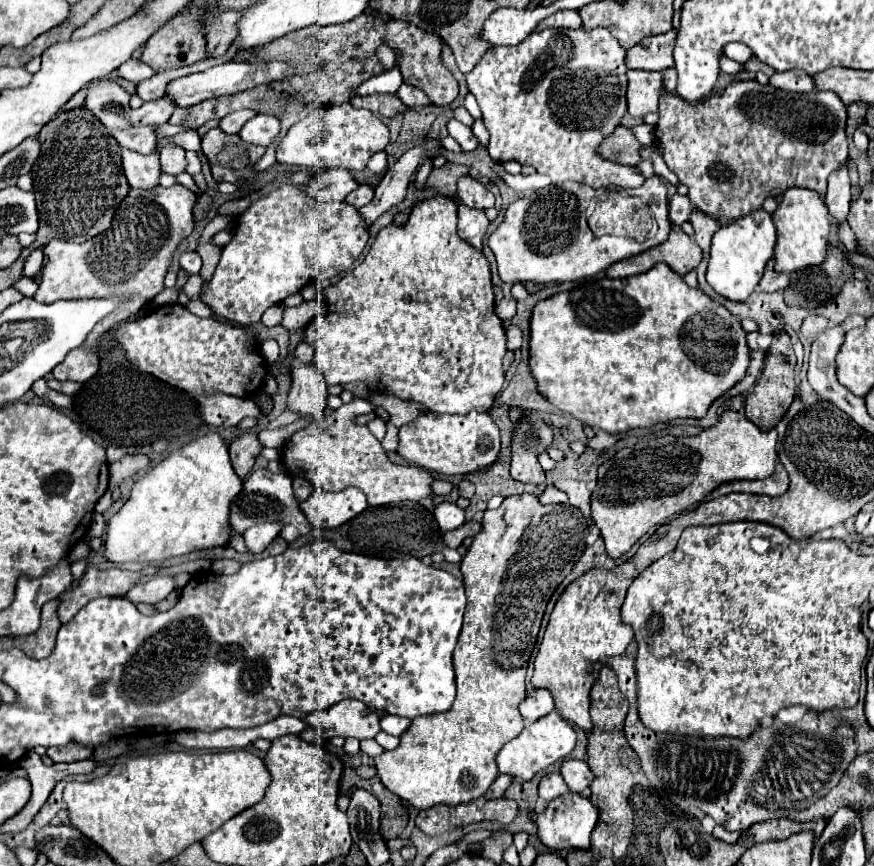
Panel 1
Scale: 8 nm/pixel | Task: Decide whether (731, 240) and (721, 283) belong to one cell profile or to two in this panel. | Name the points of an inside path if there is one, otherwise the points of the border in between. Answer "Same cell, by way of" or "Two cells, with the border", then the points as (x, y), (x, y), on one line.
Same cell, by way of (727, 280)

